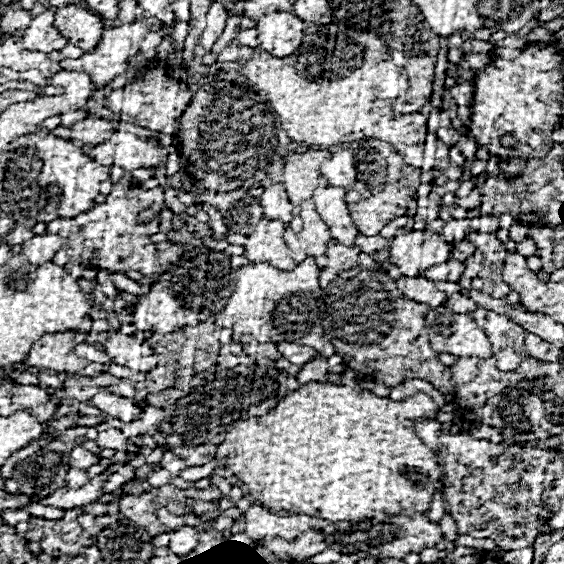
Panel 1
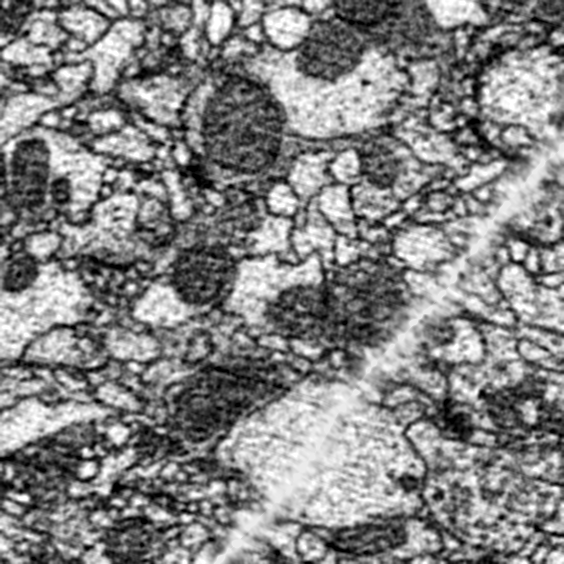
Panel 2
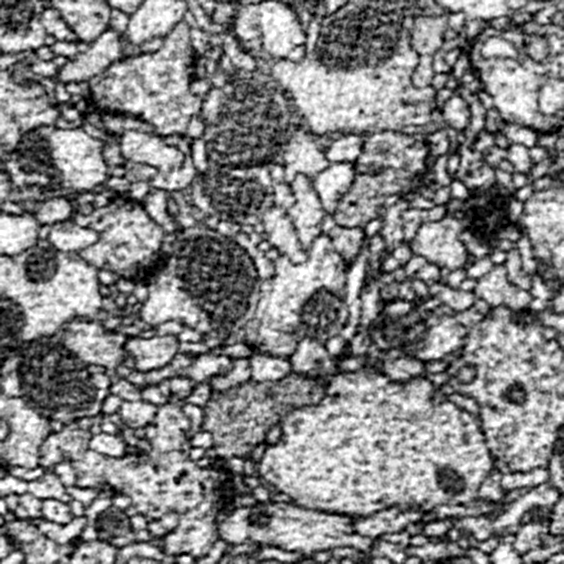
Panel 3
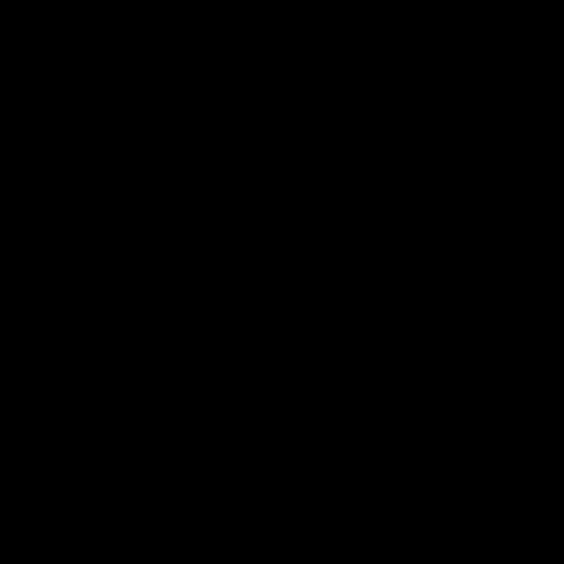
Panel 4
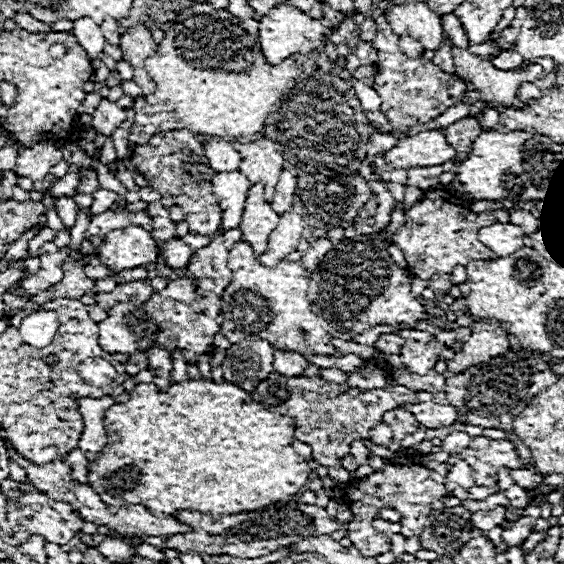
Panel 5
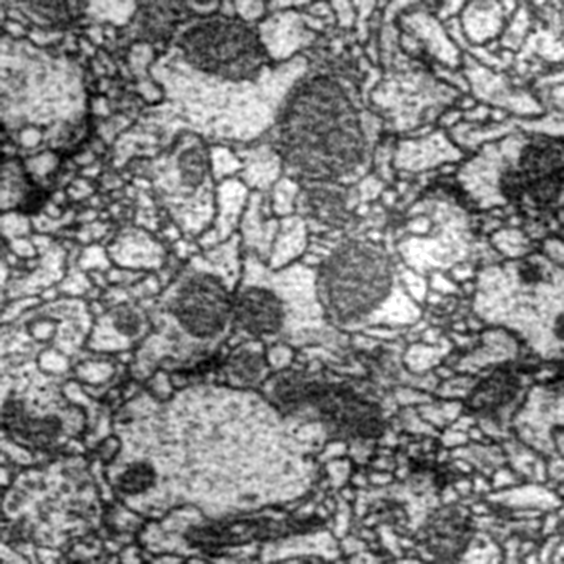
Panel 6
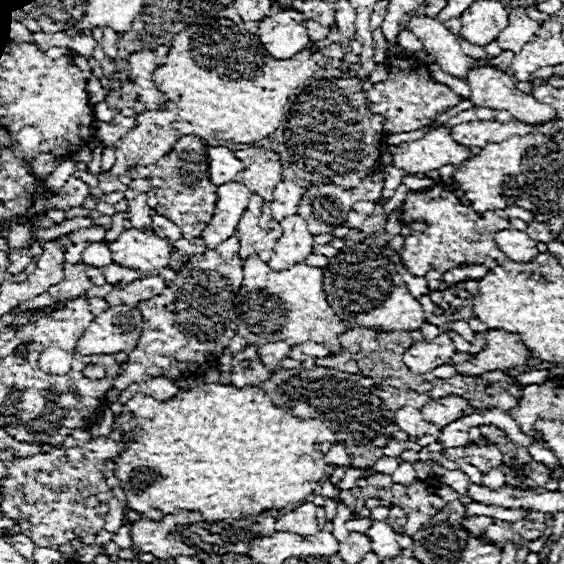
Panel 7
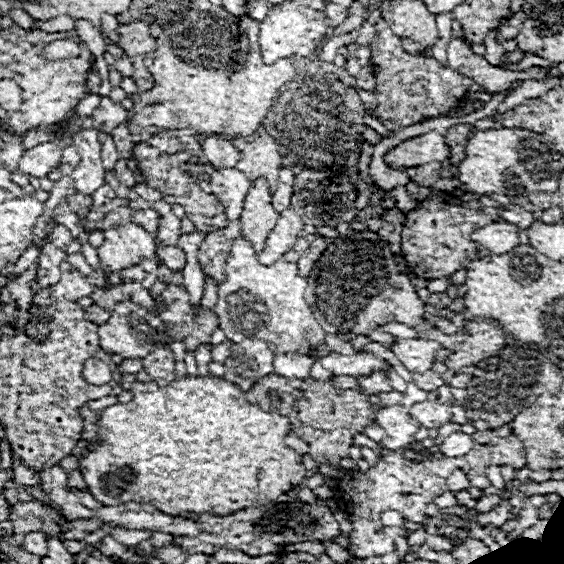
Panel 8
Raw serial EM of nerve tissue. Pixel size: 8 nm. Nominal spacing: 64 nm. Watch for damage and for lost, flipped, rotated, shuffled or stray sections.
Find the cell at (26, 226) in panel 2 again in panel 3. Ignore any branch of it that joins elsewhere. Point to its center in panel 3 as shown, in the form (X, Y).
(54, 210)

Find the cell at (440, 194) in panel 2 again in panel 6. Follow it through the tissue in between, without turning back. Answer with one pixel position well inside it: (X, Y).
(146, 214)

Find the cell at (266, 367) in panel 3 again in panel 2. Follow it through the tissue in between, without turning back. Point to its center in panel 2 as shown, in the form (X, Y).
(312, 349)

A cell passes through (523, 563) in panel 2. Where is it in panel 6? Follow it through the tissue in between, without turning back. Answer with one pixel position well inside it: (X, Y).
(49, 558)

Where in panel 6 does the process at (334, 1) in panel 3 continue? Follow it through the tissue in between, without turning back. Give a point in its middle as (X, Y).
(249, 9)

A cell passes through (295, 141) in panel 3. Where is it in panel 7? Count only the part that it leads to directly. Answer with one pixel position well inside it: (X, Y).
(263, 170)

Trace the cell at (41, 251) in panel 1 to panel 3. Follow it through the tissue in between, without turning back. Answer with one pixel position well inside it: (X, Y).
(67, 237)

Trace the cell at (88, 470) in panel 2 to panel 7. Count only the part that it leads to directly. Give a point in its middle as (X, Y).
(495, 479)

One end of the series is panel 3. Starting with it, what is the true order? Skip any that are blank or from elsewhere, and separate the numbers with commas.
3, 8, 5, 6, 7, 1, 2

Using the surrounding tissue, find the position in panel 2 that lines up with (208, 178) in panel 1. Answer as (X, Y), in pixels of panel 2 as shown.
(214, 171)

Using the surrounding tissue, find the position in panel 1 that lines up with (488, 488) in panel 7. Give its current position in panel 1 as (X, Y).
(75, 488)

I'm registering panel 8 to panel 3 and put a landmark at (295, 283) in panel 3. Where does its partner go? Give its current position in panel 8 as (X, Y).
(268, 283)

